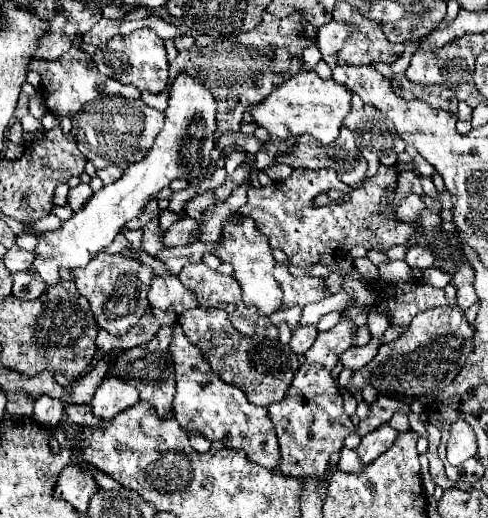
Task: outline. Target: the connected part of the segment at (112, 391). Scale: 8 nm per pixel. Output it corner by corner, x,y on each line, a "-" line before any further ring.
107,375
107,379
103,379
99,385
95,399
91,401
91,409
97,417
113,419
113,415
133,407
137,401
139,391
133,385
129,385
125,379
119,379
119,375

